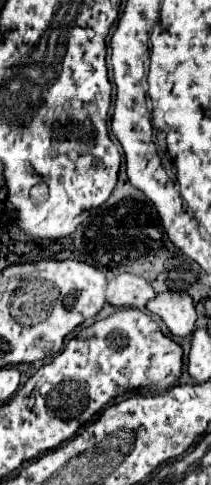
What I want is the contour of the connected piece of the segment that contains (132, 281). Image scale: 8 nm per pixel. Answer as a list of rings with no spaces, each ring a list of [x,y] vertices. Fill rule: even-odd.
[[[119,274],[107,282],[105,298],[115,308],[145,310],[145,304],[155,296],[155,290],[143,276]]]

